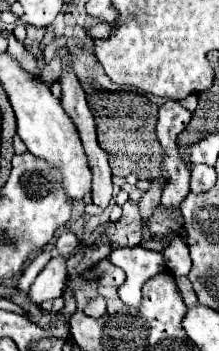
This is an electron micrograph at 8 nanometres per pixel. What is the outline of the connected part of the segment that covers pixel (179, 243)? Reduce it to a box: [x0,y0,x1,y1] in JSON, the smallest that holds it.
[164,238,190,276]

